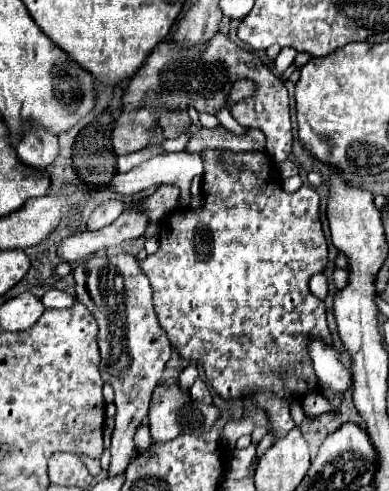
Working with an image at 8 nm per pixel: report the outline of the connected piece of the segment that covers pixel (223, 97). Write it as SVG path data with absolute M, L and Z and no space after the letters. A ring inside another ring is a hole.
M220 30L210 42L206 42L206 46L190 46L190 50L182 50L182 46L170 46L168 38L152 50L146 64L124 86L122 114L112 132L114 152L130 154L144 148L152 140L154 126L158 126L162 112L188 112L188 108L196 108L198 114L216 114L218 110L228 108L238 124L260 128L266 134L266 150L274 162L284 162L290 156L292 122L288 92L282 80L256 54L240 48ZM238 80L252 80L256 90L250 98L230 104L230 86Z

